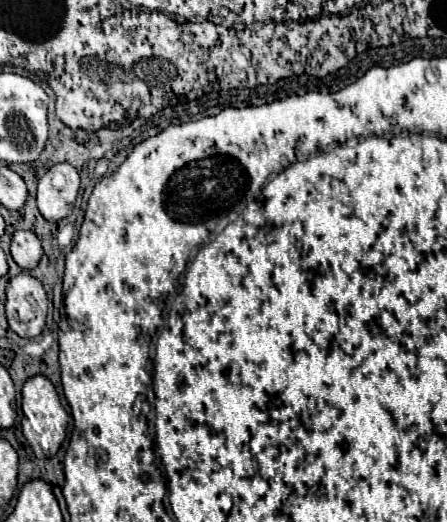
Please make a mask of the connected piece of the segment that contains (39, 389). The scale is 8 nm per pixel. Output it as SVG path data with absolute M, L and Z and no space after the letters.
M34 375L30 379L26 379L24 387L22 387L22 433L28 439L34 455L38 459L44 457L54 457L66 437L66 423L68 423L68 413L64 411L58 393L54 389L54 385L50 383L50 379L46 379L44 375Z

